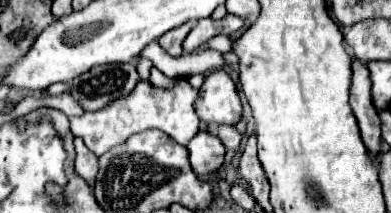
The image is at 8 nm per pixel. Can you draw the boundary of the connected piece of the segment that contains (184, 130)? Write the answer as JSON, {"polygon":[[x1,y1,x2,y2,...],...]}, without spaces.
{"polygon":[[181,79,173,89,159,89,151,83,139,81,127,97,115,99,115,103,109,103,95,113,71,117,71,133,75,137,81,137,87,149,93,151,97,157,101,157,115,145,125,143,133,133,141,133,147,129,159,129,179,145,187,145,191,137,199,131,199,117,195,113,197,95,199,91,193,89,185,79]]}

